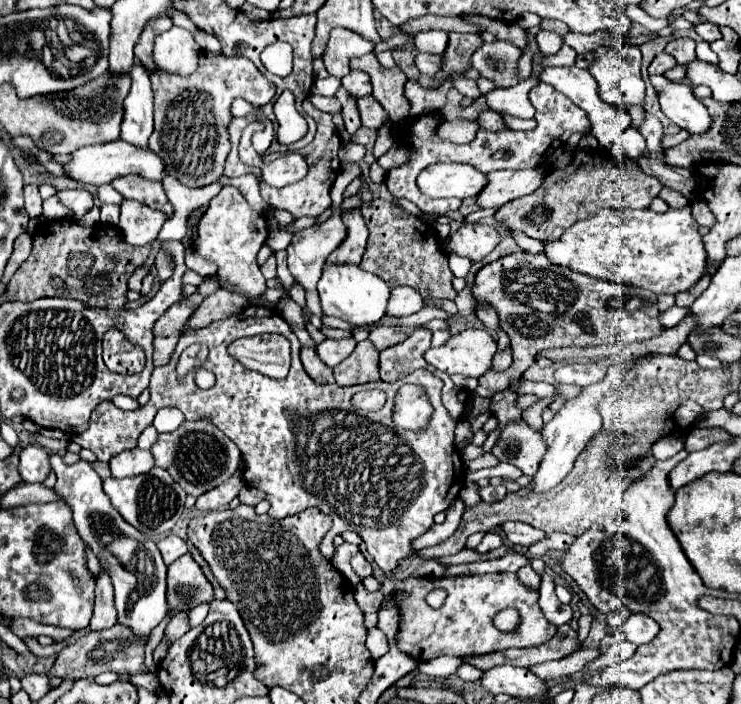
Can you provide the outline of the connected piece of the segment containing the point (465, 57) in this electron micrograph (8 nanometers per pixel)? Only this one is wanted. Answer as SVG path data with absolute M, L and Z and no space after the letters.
M449 32L449 44L447 44L445 54L443 54L443 66L433 78L443 80L445 76L451 76L457 70L467 70L469 68L469 58L481 46L481 42L483 40L481 40L479 34Z

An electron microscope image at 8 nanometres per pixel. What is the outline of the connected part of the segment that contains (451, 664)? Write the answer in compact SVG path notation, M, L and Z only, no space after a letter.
M439 656L439 658L433 658L429 662L421 662L419 664L419 672L427 674L427 676L433 676L433 678L447 678L447 676L455 674L459 664L463 664L459 658Z

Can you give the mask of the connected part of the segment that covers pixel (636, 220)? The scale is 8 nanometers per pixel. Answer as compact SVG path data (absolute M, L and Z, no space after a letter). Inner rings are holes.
M691 206L683 210L667 210L665 214L657 214L649 208L645 210L603 208L601 212L573 224L569 232L561 234L561 238L547 240L543 254L549 258L551 264L559 264L563 268L571 268L573 272L581 272L599 280L639 286L655 294L677 294L689 290L705 274L707 256L697 226L699 224L691 216Z

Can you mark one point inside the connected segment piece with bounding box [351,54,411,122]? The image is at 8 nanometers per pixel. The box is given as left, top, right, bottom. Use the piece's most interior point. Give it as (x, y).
(388, 85)

